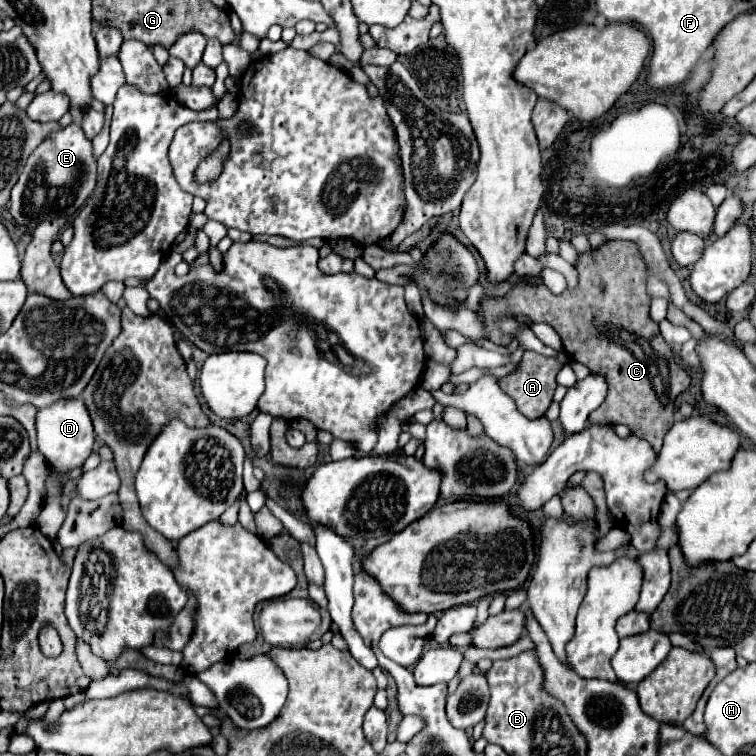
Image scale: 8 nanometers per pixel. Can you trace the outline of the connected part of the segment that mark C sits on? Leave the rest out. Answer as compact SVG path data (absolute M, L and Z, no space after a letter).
M609 240L599 248L581 252L575 262L579 282L563 294L553 294L541 280L521 280L503 298L487 298L479 318L487 328L489 340L509 344L511 338L501 334L489 320L503 312L521 314L529 322L545 322L561 336L563 350L571 360L589 366L591 372L603 374L609 384L605 402L591 412L589 422L627 424L635 436L647 440L655 452L661 450L663 438L673 426L675 398L689 386L691 378L677 366L673 350L663 342L659 326L649 318L649 296L645 292L645 260L631 240Z

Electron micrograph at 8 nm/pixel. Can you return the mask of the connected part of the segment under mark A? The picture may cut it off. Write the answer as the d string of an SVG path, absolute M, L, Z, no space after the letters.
M527 350L523 354L517 370L513 370L509 376L499 378L499 386L501 386L503 392L507 392L515 400L515 404L517 404L517 408L519 408L519 412L523 416L541 418L547 412L547 408L551 406L551 402L553 402L553 392L557 388L555 376L557 376L557 372L561 368L563 368L563 364L557 362L555 358L547 358L547 356L541 356L537 352Z

